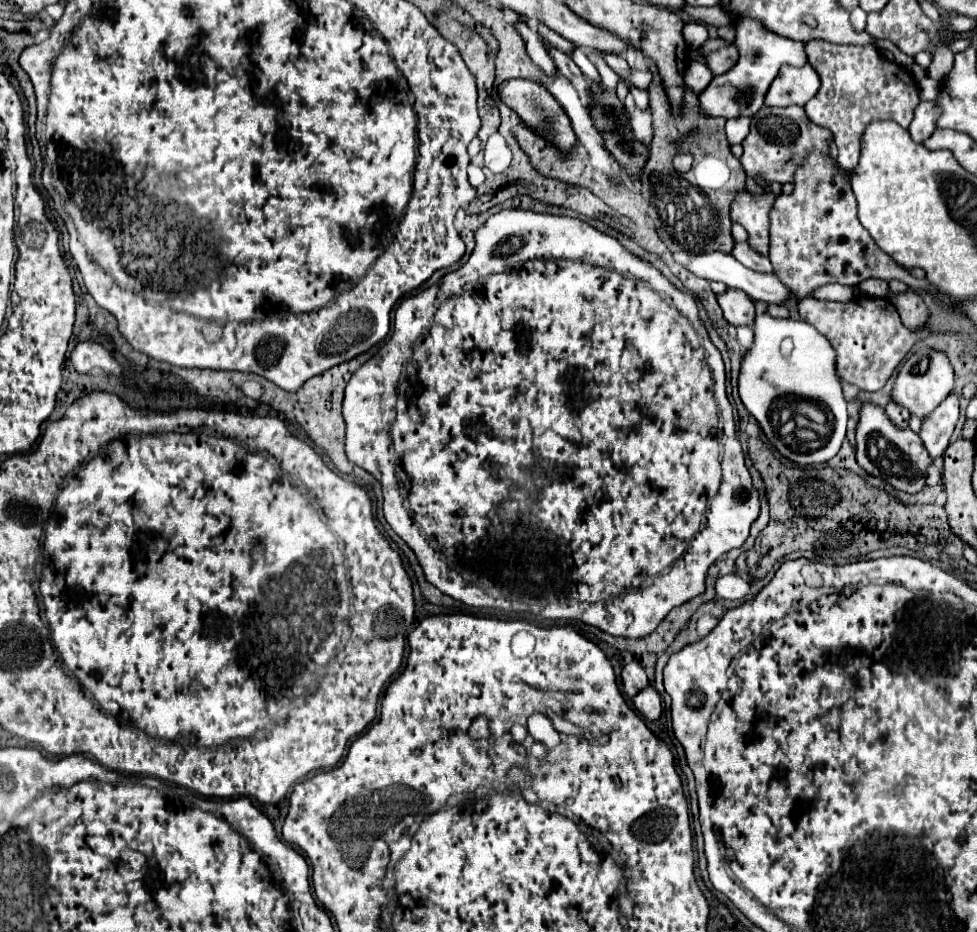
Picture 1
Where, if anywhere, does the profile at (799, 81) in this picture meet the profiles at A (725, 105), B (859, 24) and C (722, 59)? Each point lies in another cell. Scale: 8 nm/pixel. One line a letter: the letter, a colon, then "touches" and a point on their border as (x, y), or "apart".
A: touches (777, 74)
B: apart
C: apart

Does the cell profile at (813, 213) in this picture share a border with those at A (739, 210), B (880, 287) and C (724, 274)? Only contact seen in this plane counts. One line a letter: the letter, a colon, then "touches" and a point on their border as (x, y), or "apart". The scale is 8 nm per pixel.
A: touches (768, 227)
B: touches (873, 278)
C: touches (782, 283)

